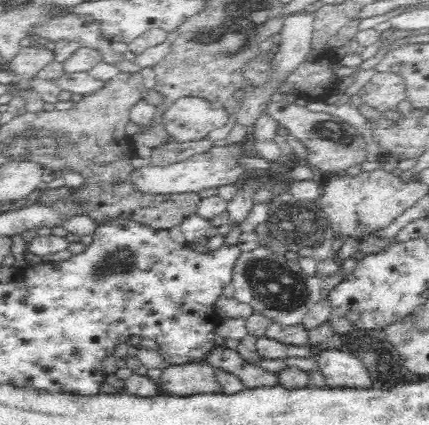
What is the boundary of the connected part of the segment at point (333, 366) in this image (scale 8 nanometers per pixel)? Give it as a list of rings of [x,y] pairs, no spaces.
[[[322,347],[315,357],[321,382],[328,387],[371,387],[363,361],[341,349]]]

